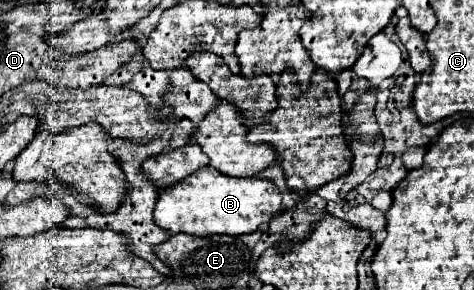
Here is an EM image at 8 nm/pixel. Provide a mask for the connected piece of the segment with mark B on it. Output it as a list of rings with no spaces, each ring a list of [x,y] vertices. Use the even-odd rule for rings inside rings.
[[[202,167],[184,181],[160,191],[154,219],[156,225],[170,233],[188,233],[198,237],[208,235],[244,235],[254,233],[262,223],[268,223],[282,205],[280,191],[272,181],[258,177],[226,177],[212,167]]]

